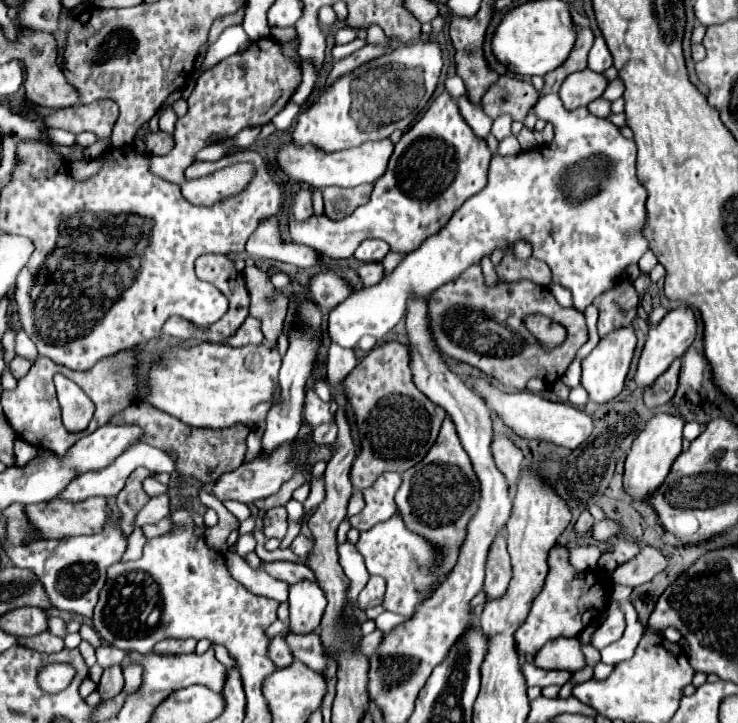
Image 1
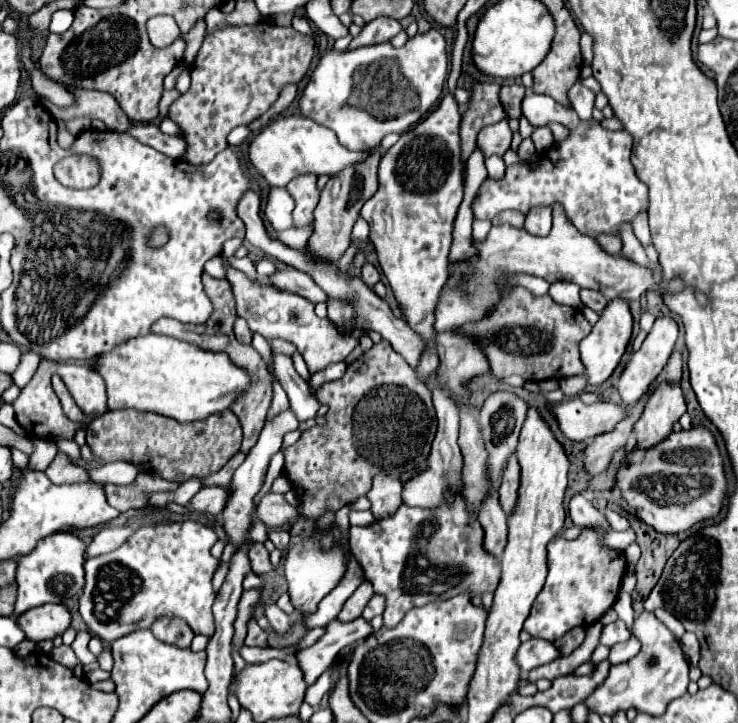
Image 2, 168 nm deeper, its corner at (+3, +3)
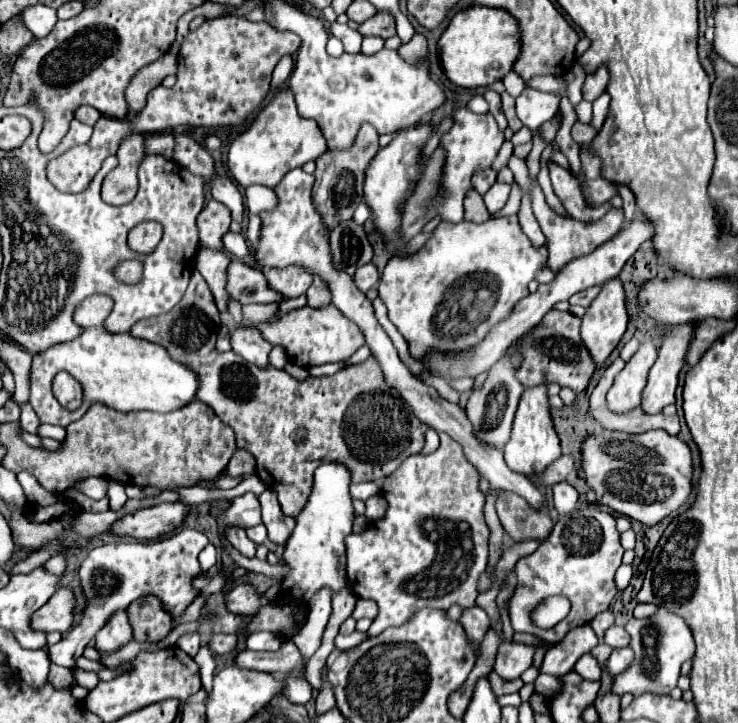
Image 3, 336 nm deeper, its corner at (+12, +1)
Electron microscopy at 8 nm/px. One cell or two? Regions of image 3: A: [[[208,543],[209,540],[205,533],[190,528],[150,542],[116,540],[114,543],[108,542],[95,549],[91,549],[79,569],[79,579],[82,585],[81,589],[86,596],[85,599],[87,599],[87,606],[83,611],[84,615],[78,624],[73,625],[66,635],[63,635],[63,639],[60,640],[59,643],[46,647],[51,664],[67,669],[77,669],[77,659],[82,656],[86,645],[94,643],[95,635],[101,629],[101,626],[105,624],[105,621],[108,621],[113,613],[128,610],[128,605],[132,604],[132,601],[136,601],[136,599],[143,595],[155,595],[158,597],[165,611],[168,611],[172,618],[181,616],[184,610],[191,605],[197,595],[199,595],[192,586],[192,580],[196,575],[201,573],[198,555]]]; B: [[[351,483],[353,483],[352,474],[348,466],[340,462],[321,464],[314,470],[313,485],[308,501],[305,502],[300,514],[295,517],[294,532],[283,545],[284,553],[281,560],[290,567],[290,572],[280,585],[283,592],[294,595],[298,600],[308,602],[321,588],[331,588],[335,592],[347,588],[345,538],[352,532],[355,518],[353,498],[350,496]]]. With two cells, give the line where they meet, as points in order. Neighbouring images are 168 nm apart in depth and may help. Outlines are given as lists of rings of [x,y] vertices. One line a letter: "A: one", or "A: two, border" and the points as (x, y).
A: one
B: one

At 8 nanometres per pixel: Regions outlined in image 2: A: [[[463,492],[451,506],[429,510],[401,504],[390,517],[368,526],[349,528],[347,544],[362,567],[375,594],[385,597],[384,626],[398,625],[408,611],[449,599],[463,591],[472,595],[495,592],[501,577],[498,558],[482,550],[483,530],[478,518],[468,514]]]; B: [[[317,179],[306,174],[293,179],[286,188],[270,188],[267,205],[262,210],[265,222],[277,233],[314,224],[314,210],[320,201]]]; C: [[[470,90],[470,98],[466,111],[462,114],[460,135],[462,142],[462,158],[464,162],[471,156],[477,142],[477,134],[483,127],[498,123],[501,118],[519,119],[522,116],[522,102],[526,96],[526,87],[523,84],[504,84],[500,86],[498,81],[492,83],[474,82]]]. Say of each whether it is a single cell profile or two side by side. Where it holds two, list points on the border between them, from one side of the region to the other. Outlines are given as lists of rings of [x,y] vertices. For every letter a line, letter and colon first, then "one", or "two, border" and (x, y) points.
A: one
B: two, border (286, 188), (285, 190), (294, 203), (292, 221), (295, 227)
C: two, border (500, 86), (498, 99), (506, 117)

